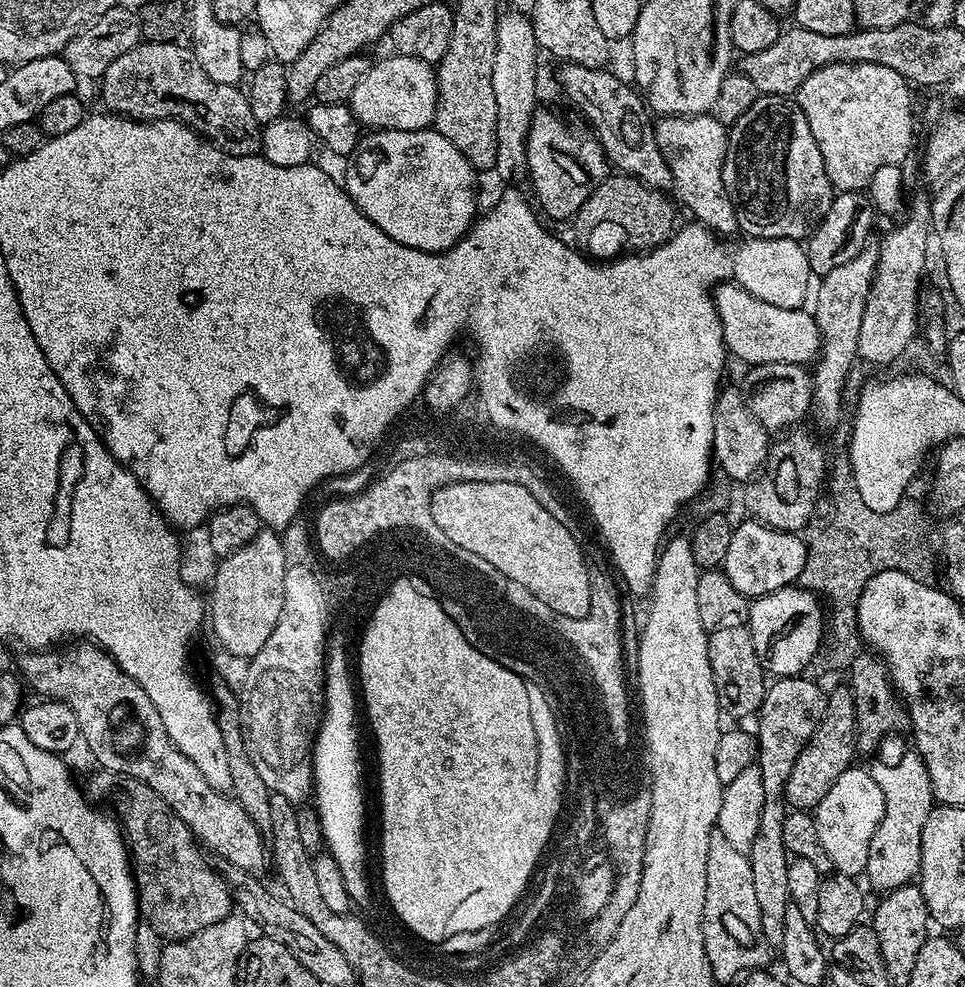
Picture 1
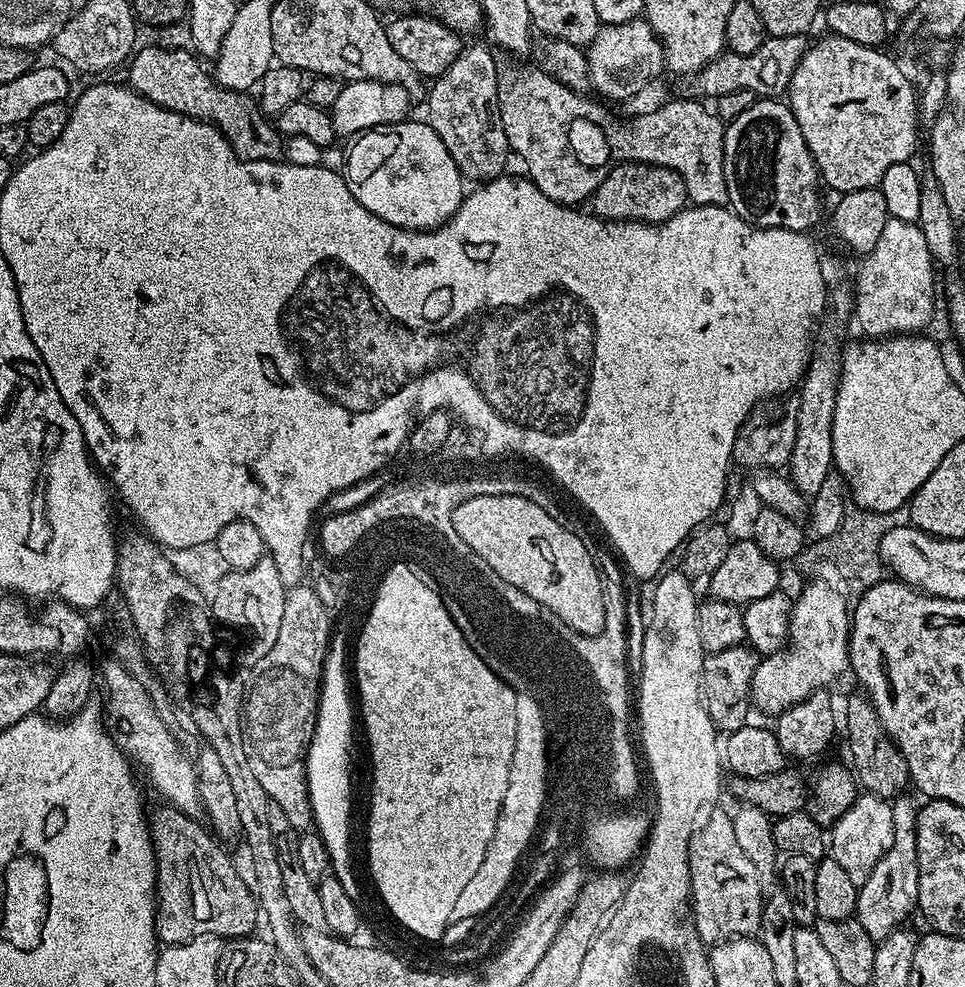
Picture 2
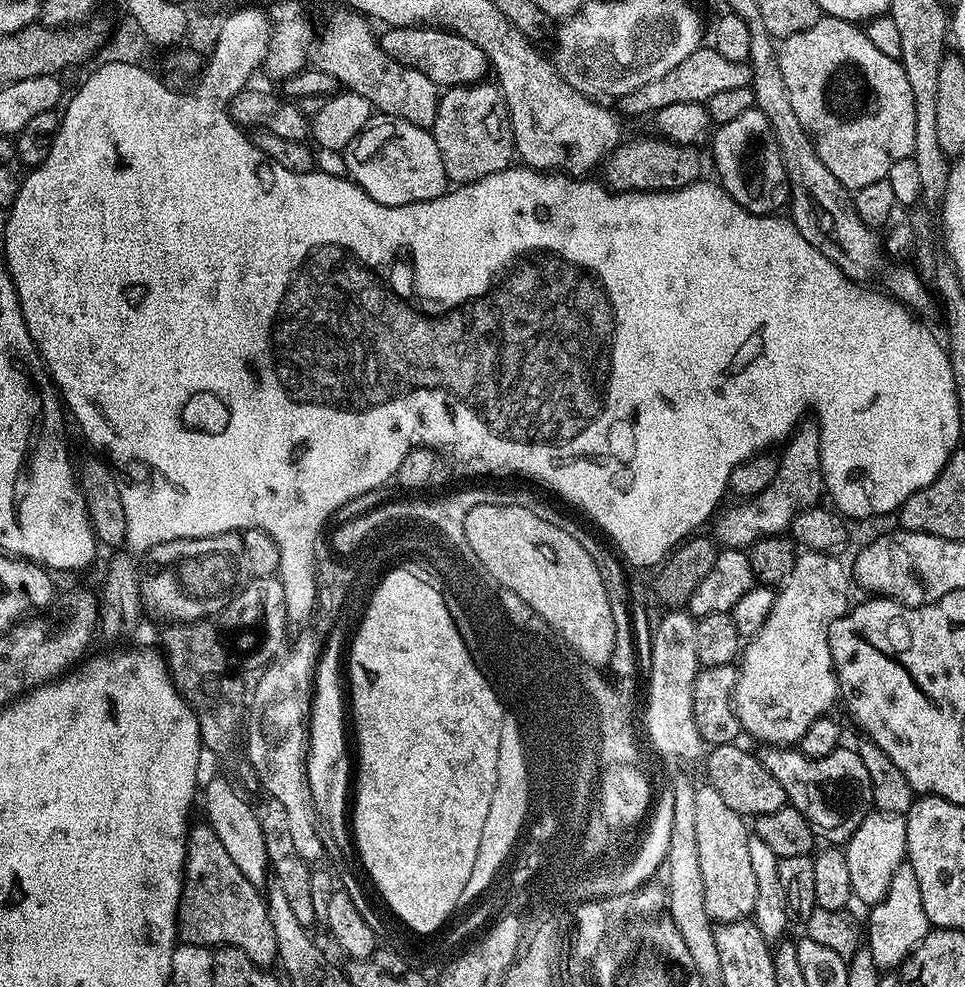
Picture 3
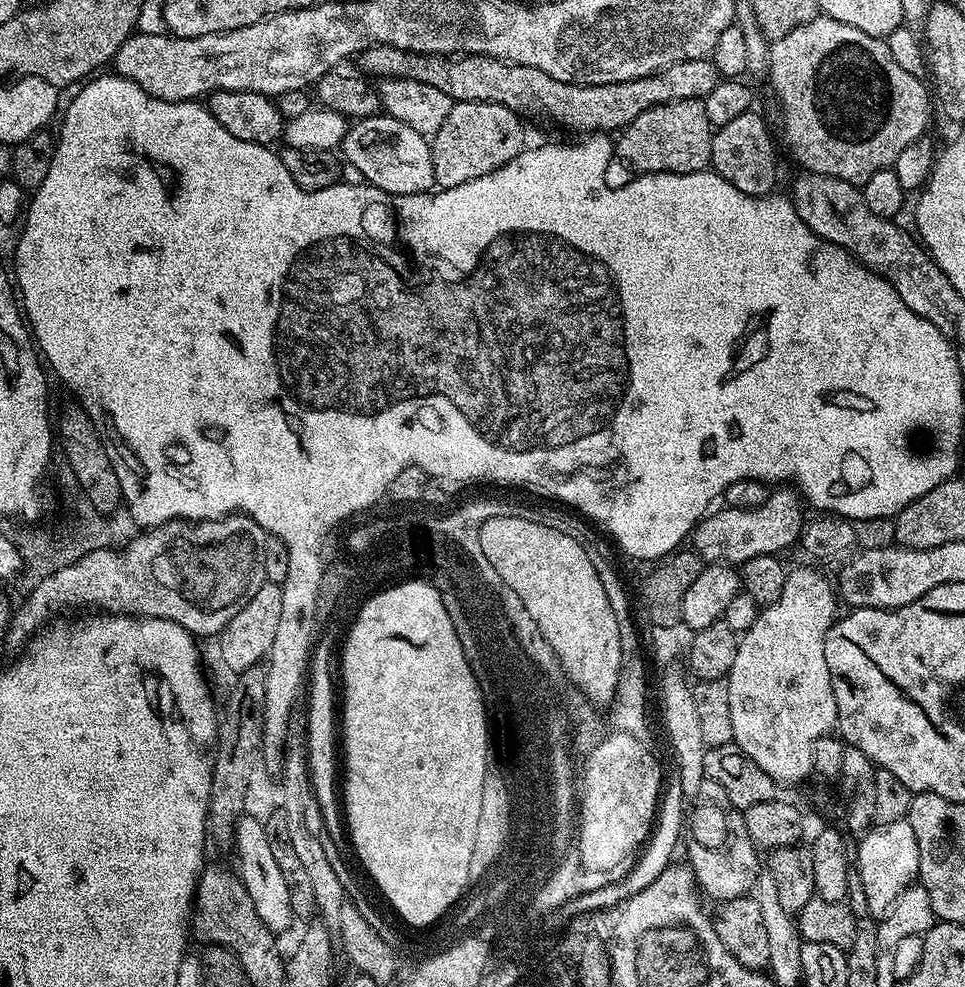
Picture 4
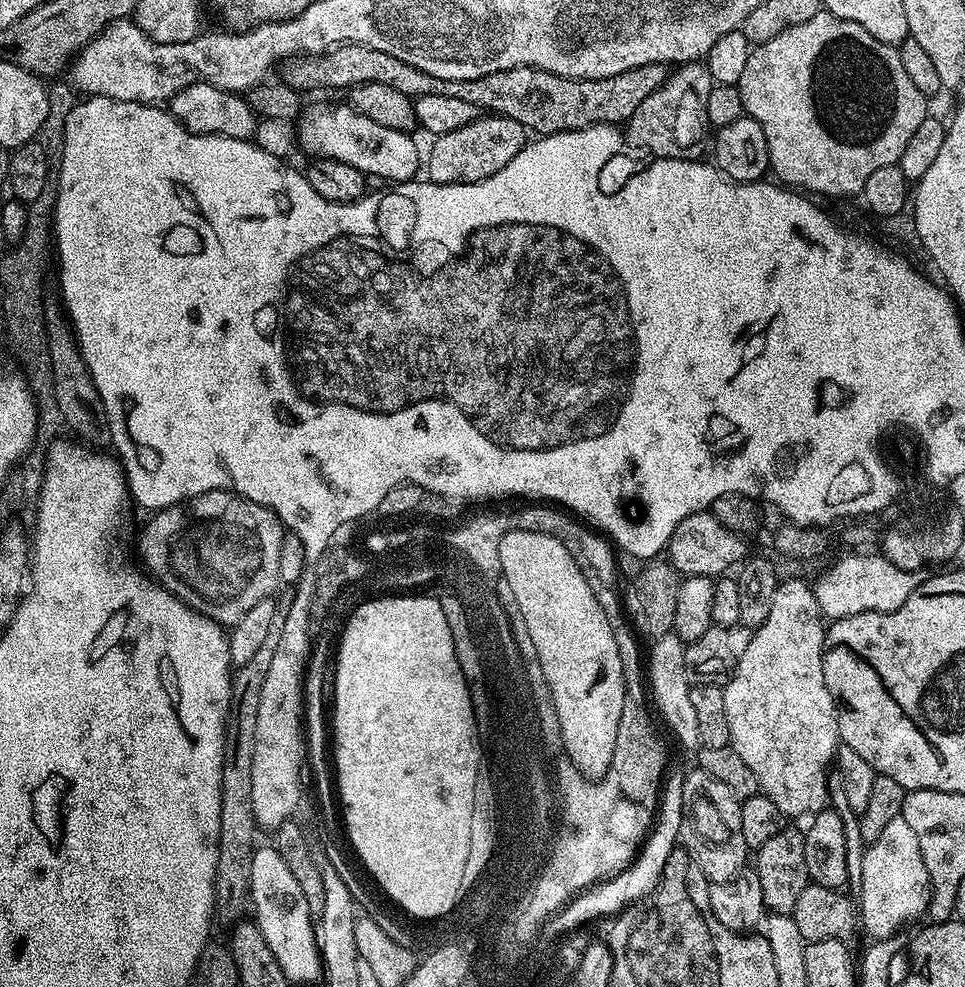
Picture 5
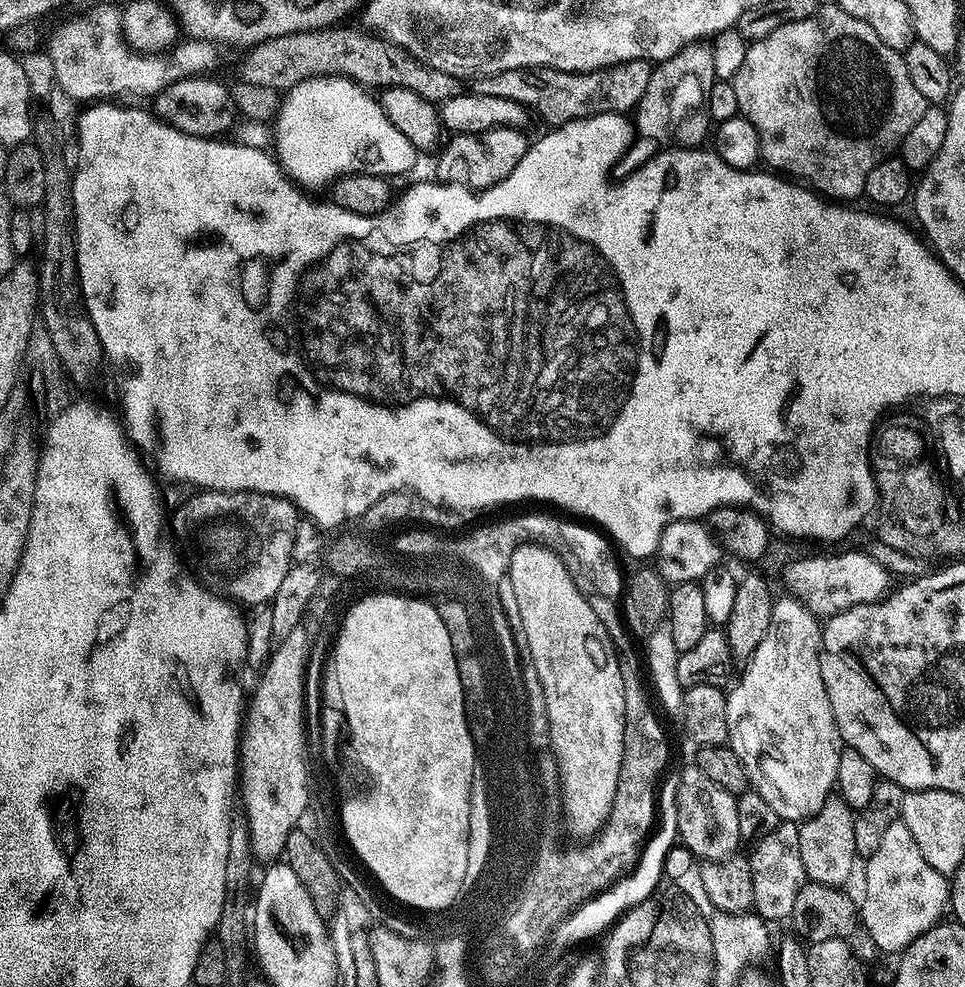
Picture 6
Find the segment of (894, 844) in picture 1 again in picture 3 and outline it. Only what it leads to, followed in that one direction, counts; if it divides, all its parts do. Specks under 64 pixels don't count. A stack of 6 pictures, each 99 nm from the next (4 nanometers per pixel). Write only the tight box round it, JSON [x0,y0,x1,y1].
[866,862,930,970]

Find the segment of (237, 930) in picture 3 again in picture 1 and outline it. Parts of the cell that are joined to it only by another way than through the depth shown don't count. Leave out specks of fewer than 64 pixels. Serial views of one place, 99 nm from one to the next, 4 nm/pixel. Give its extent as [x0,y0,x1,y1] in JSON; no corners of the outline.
[86,770,234,942]

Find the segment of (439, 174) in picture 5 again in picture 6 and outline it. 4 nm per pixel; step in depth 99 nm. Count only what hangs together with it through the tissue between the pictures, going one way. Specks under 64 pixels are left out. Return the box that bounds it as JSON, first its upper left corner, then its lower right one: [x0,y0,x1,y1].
[435,128,530,190]

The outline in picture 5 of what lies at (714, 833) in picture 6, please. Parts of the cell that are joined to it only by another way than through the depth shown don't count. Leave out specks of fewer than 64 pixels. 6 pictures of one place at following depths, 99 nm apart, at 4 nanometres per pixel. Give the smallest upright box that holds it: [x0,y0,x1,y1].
[679,767,750,883]

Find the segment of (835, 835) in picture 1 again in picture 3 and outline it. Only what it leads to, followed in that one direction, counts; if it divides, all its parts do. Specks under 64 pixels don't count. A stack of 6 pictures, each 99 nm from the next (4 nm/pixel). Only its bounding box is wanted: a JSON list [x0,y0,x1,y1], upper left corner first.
[844,810,906,906]

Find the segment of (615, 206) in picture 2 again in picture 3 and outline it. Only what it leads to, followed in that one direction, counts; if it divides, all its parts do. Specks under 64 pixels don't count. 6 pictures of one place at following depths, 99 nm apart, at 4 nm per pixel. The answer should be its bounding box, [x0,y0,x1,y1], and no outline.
[606,136,701,192]

